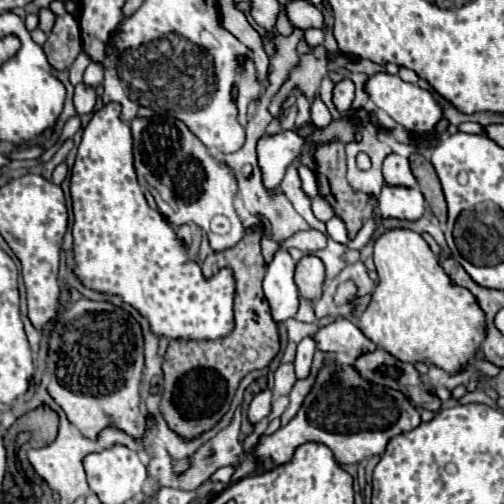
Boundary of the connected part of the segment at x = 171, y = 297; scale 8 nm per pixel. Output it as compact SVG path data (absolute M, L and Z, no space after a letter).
M110 102L98 112L84 128L82 142L78 146L76 164L70 178L72 206L74 206L74 258L78 278L94 290L118 294L124 302L132 304L142 316L150 320L150 328L174 338L194 338L194 340L214 340L222 338L232 330L232 298L234 298L234 278L228 268L206 280L202 276L200 264L186 256L186 248L178 242L176 232L158 210L146 204L144 192L138 184L134 158L132 158L132 132L126 122L120 120L120 104Z

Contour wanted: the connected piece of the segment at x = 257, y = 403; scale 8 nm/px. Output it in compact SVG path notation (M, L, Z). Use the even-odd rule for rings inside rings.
M262 390L258 392L252 402L250 402L250 410L248 410L248 420L252 424L260 422L262 418L266 418L272 410L272 392L270 390Z

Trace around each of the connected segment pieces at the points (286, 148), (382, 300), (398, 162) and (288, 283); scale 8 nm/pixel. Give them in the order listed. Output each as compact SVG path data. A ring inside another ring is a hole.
M280 130L276 134L264 134L256 144L258 166L262 172L262 184L266 190L280 190L286 168L300 160L304 150L304 138L296 130Z
M390 230L378 238L374 244L374 264L380 282L372 292L368 308L358 318L358 328L378 348L384 348L402 362L430 360L442 370L456 374L476 354L484 338L484 312L476 304L476 298L466 288L450 282L424 238L412 230Z
M390 154L384 160L384 182L388 186L404 186L404 188L414 188L416 178L410 172L408 158L402 158L398 154Z
M286 248L276 250L272 262L266 266L264 276L264 296L270 304L272 320L284 322L292 318L298 310L298 290L292 280L296 262Z

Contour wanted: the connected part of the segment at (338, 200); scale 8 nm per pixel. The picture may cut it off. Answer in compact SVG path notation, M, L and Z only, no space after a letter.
M330 140L330 142L324 142L324 144L316 144L312 156L314 156L314 162L316 162L316 178L318 178L320 196L324 196L330 202L330 206L334 208L336 216L340 216L344 220L346 230L348 230L348 238L354 240L354 236L358 234L362 224L372 216L378 200L370 194L358 192L358 190L348 186L348 182L346 182L346 156L344 156L344 144L342 142Z

